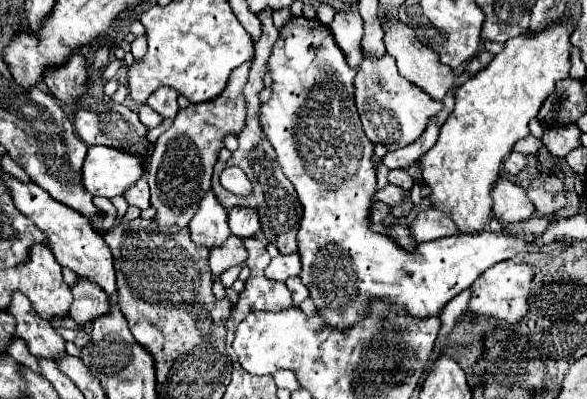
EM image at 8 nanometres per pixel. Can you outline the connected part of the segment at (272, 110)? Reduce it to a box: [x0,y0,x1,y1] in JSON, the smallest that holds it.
[259,16,567,332]

